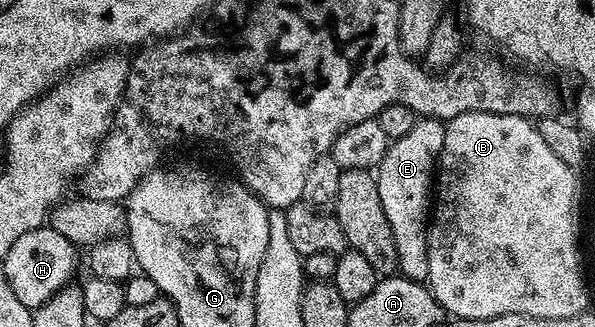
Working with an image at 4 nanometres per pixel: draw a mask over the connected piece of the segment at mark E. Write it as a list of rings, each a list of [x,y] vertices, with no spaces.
[[[421,118],[406,133],[406,137],[393,139],[388,144],[386,157],[382,157],[374,174],[378,181],[378,197],[382,197],[382,209],[386,213],[386,221],[390,221],[390,233],[394,233],[394,245],[398,249],[398,271],[407,279],[419,281],[428,277],[428,229],[430,226],[430,196],[434,191],[434,172],[444,144],[445,124],[438,119]]]

